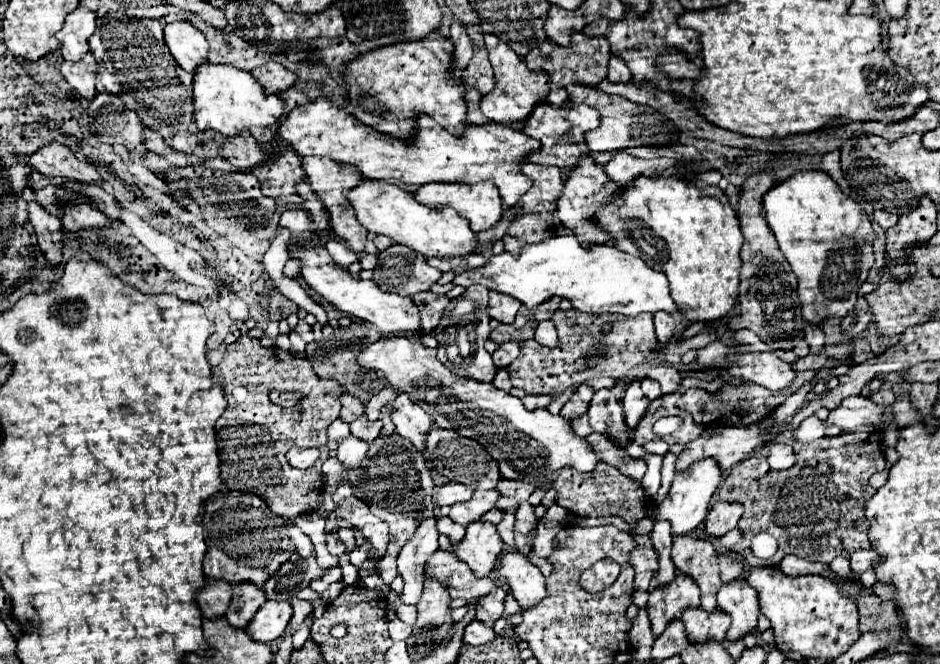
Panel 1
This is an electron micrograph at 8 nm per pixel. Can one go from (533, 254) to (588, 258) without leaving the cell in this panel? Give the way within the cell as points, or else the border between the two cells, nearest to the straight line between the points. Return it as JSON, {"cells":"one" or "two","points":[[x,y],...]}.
{"cells":"one","points":[[561,258]]}

